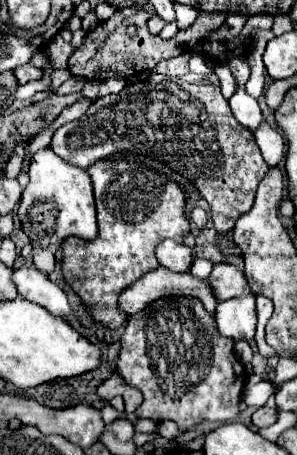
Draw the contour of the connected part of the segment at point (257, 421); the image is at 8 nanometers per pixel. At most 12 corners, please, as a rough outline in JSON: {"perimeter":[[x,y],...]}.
{"perimeter":[[260,407],[252,423],[262,429],[278,419],[278,411]]}

